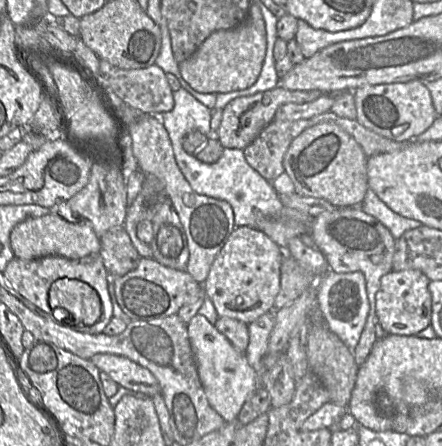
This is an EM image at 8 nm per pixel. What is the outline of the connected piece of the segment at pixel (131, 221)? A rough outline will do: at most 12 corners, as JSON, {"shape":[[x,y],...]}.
{"shape":[[146,175],[128,206],[124,228],[142,258],[153,258],[150,245],[136,233],[167,201],[164,184]]}

